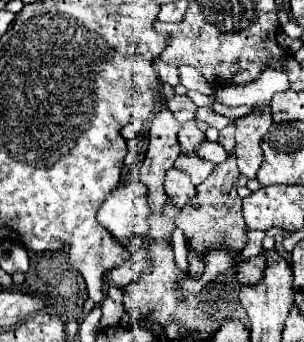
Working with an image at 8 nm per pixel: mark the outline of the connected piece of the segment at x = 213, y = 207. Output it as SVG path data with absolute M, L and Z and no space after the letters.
M229 155L225 163L217 165L213 173L201 185L197 185L197 195L175 217L175 225L183 229L185 237L195 237L195 249L205 249L205 255L213 251L211 241L215 241L219 235L225 235L229 247L233 247L235 251L241 251L245 247L245 221L241 215L241 197L237 195L235 187L239 175L241 173L237 167L237 157Z

